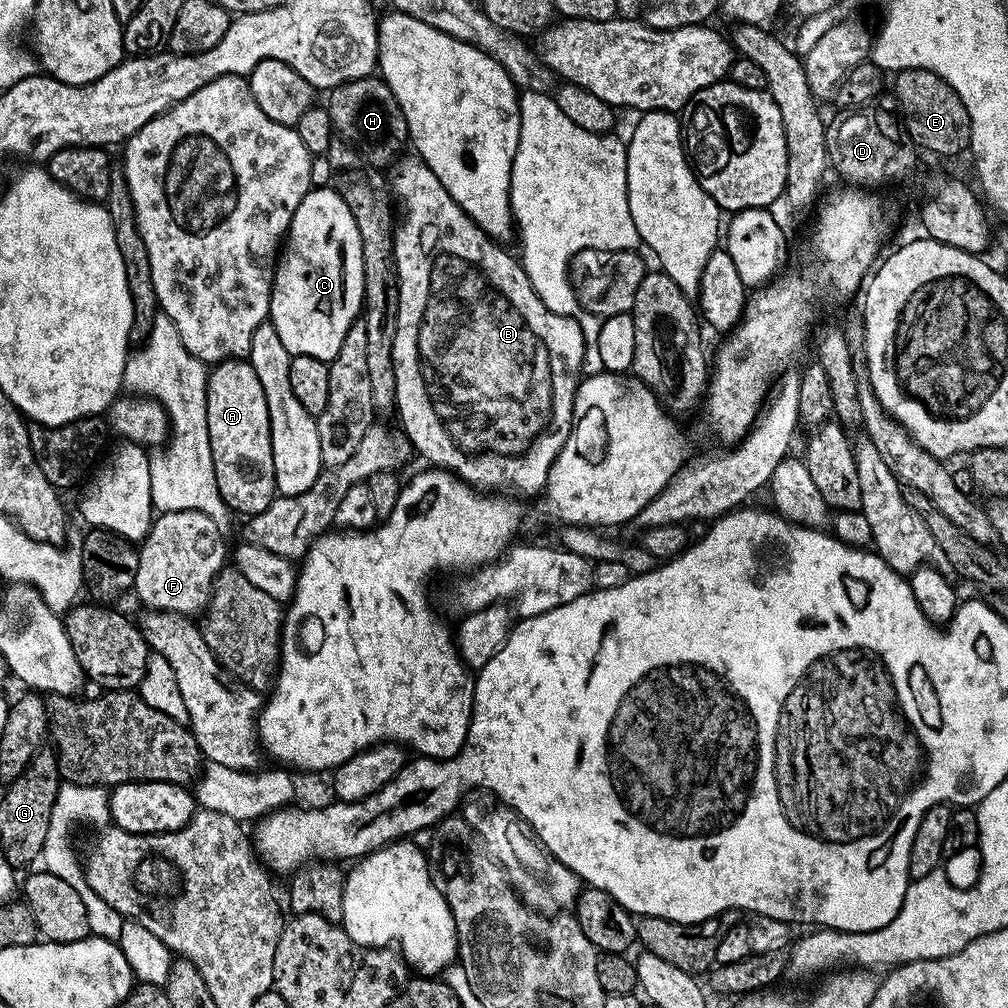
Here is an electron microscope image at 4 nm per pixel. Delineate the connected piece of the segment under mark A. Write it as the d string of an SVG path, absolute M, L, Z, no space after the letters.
M247 359L221 360L208 374L206 390L206 426L210 430L210 450L214 458L214 478L224 503L233 513L245 512L251 518L269 508L276 499L276 479L274 478L274 450L272 449L272 431L270 414L266 406L266 394L258 374L254 374Z

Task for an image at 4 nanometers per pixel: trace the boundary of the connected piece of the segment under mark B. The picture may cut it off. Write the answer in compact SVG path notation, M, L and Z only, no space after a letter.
M405 155L403 159L395 165L396 173L390 176L390 192L394 197L395 203L399 205L398 223L394 228L394 235L396 241L394 242L394 258L396 259L396 277L400 283L400 297L398 298L398 330L394 334L394 374L396 375L396 407L395 411L400 412L400 424L408 441L411 442L413 449L417 453L421 452L429 461L429 465L443 468L445 472L451 472L454 476L459 476L466 484L471 484L477 490L507 490L512 494L520 494L516 492L536 492L536 494L543 493L546 482L548 481L548 471L554 462L554 458L558 458L558 454L562 450L562 446L566 442L566 438L572 429L572 407L574 406L574 398L576 397L576 386L581 379L582 371L580 367L584 364L584 332L580 329L580 324L576 320L571 320L568 316L559 316L556 312L551 312L553 309L542 302L540 293L532 288L530 278L526 278L524 273L524 265L520 263L515 255L512 256L507 252L507 247L501 246L492 237L486 235L473 220L465 214L462 206L458 206L458 202L454 202L454 198L450 198L450 194L446 190L446 186L442 186L442 182L438 182L438 178L430 170L430 166L426 166L424 161L417 158L415 155Z

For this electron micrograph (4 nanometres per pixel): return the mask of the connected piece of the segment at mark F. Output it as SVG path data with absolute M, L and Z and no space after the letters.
M182 510L159 513L138 548L140 557L134 596L148 610L177 612L179 616L189 618L199 617L207 609L208 600L212 597L212 583L226 564L224 536L222 529L201 512Z

